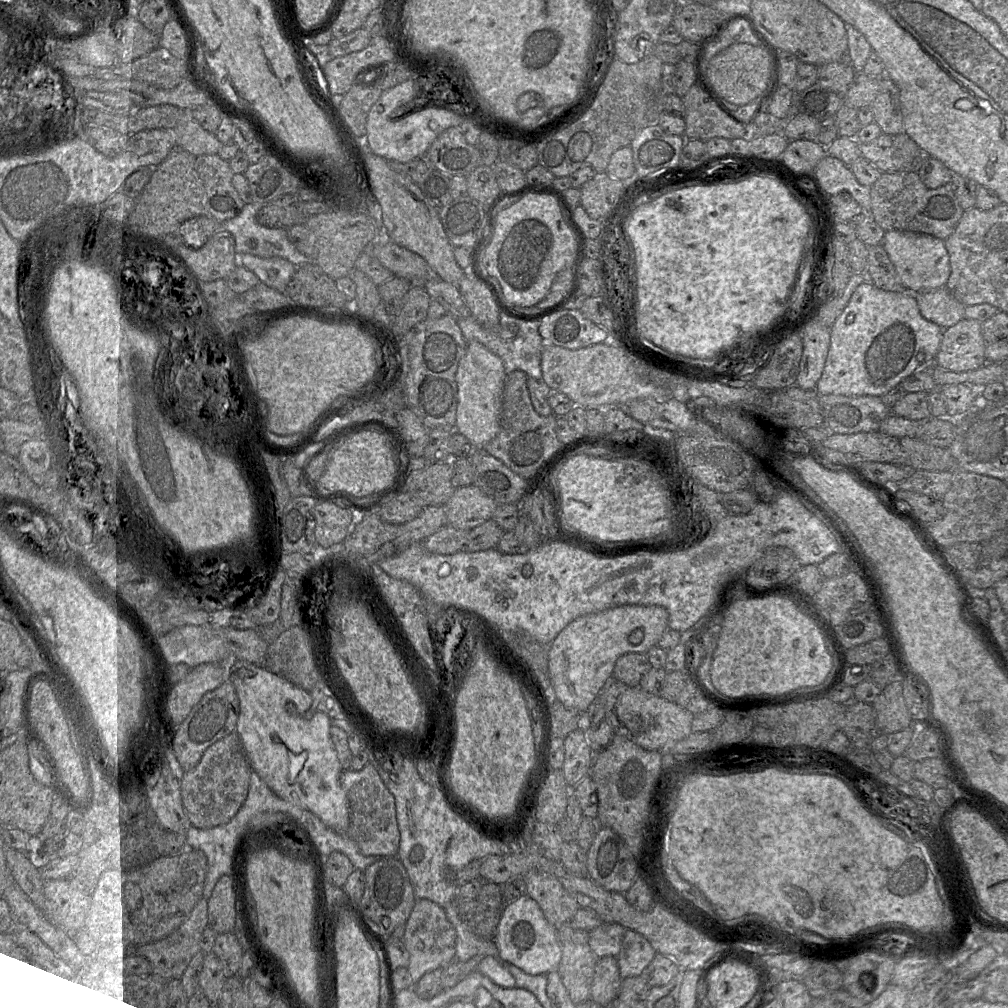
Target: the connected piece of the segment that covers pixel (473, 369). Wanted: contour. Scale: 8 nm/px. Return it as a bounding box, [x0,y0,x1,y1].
[454,341,506,449]

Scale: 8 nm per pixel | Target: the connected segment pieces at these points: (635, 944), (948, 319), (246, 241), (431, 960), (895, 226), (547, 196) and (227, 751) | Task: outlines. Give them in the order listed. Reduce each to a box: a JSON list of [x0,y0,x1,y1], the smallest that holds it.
[[617,929,656,979],[916,287,965,329],[222,203,314,266],[402,899,456,985],[869,171,964,239],[480,190,574,307],[182,731,251,829]]

